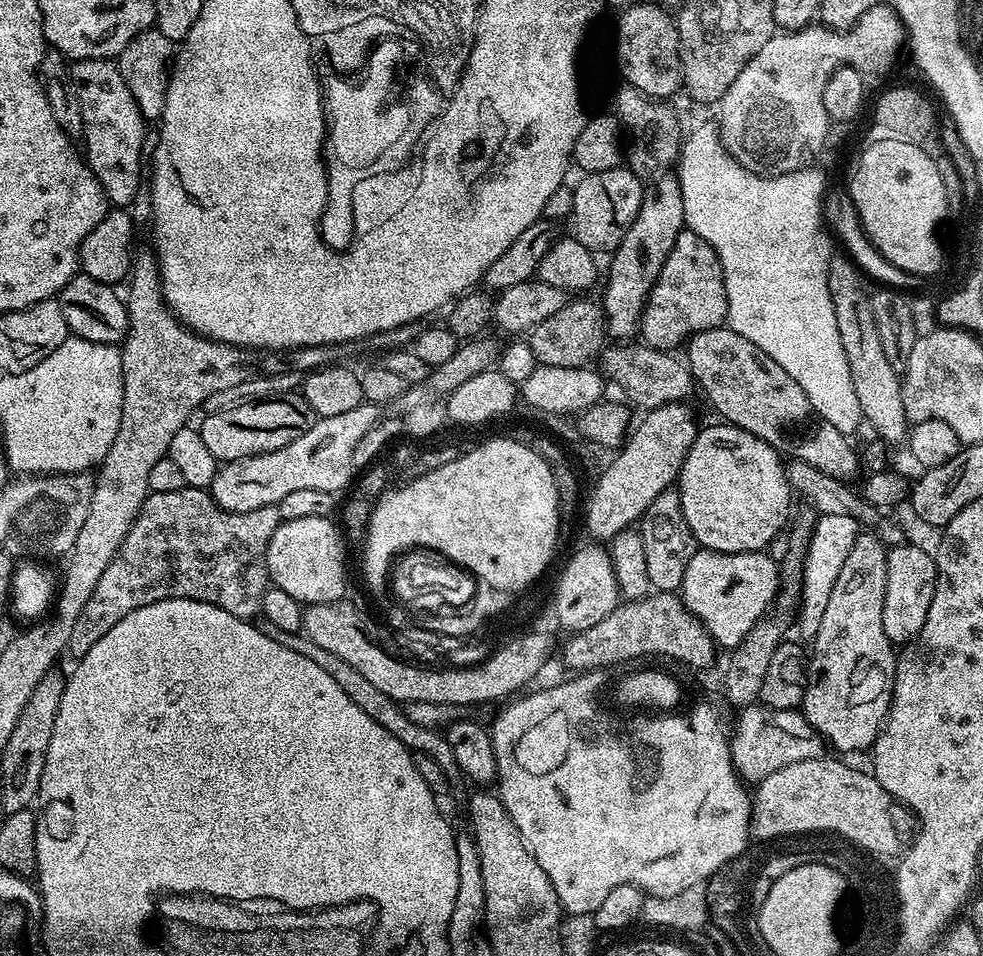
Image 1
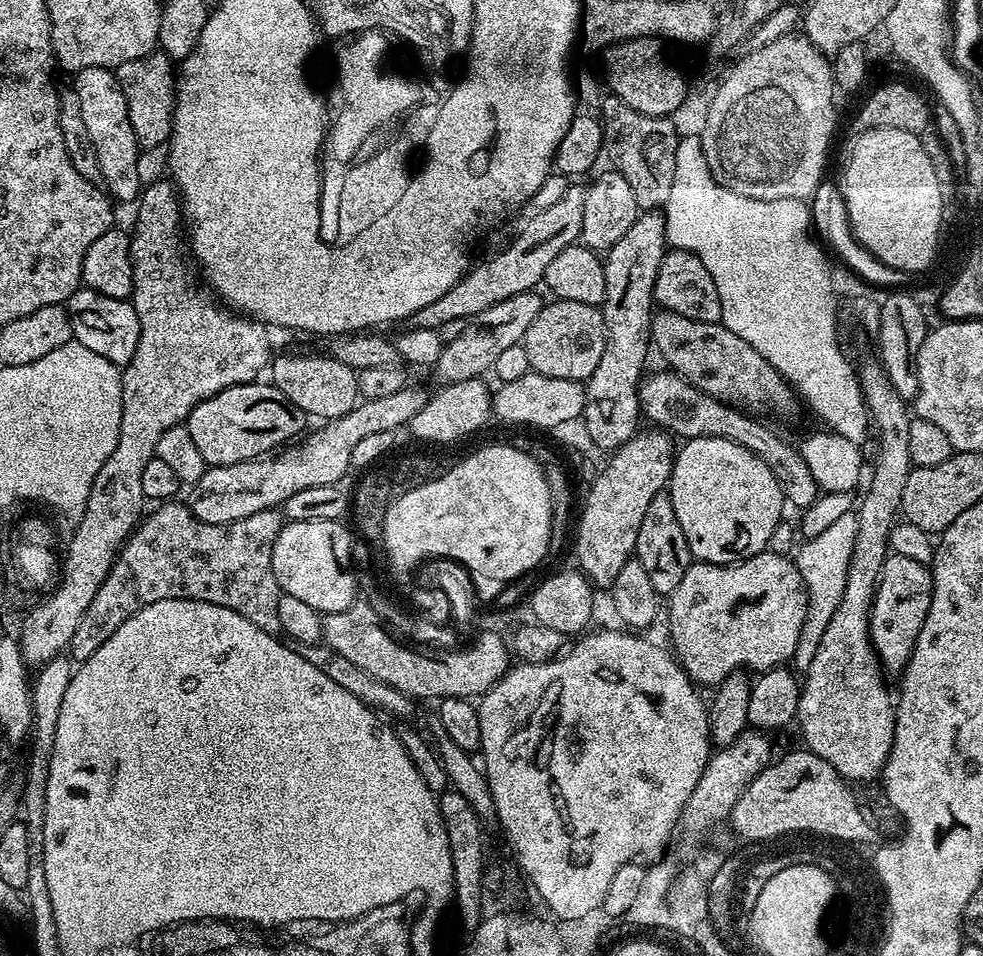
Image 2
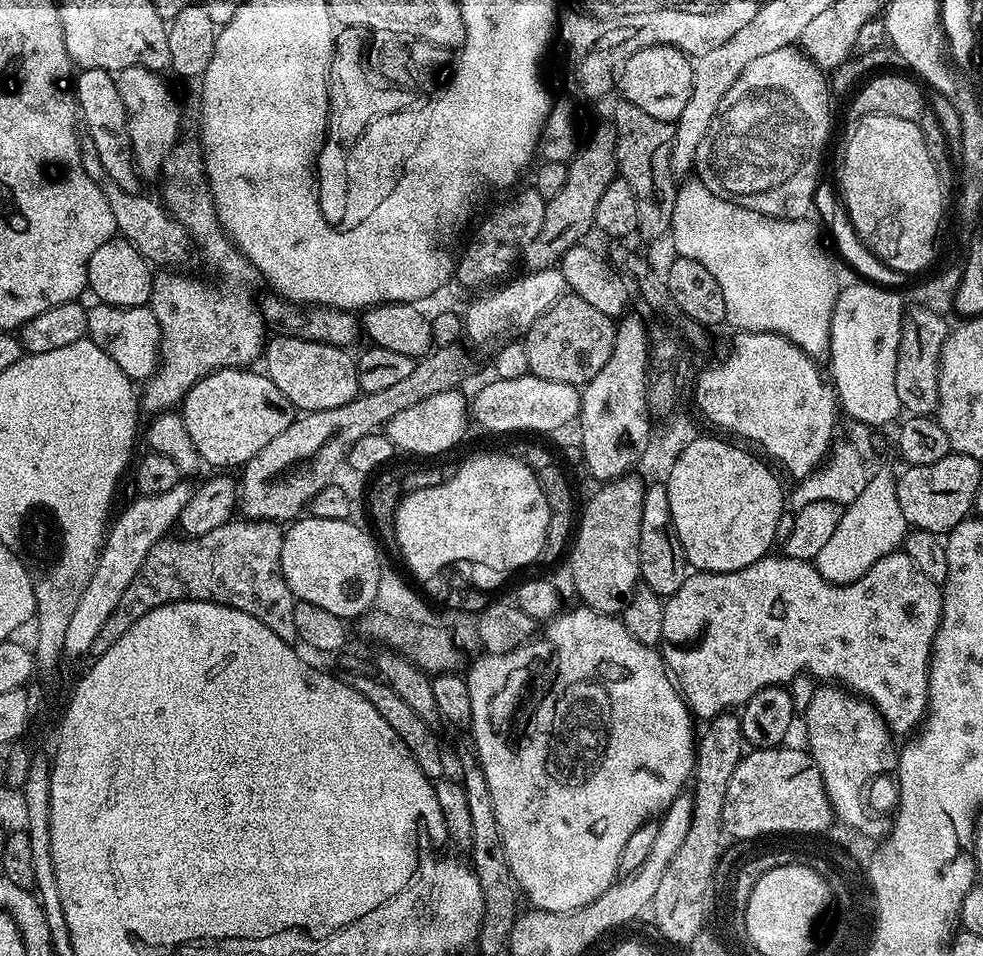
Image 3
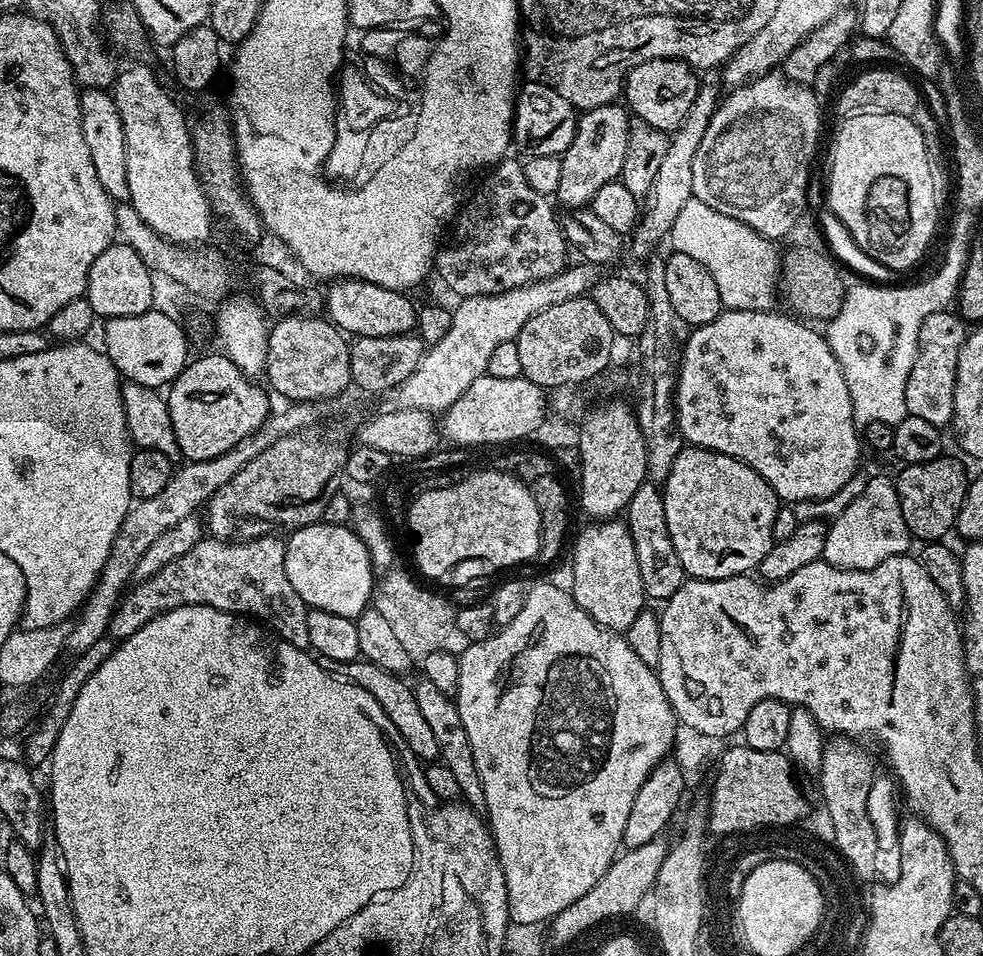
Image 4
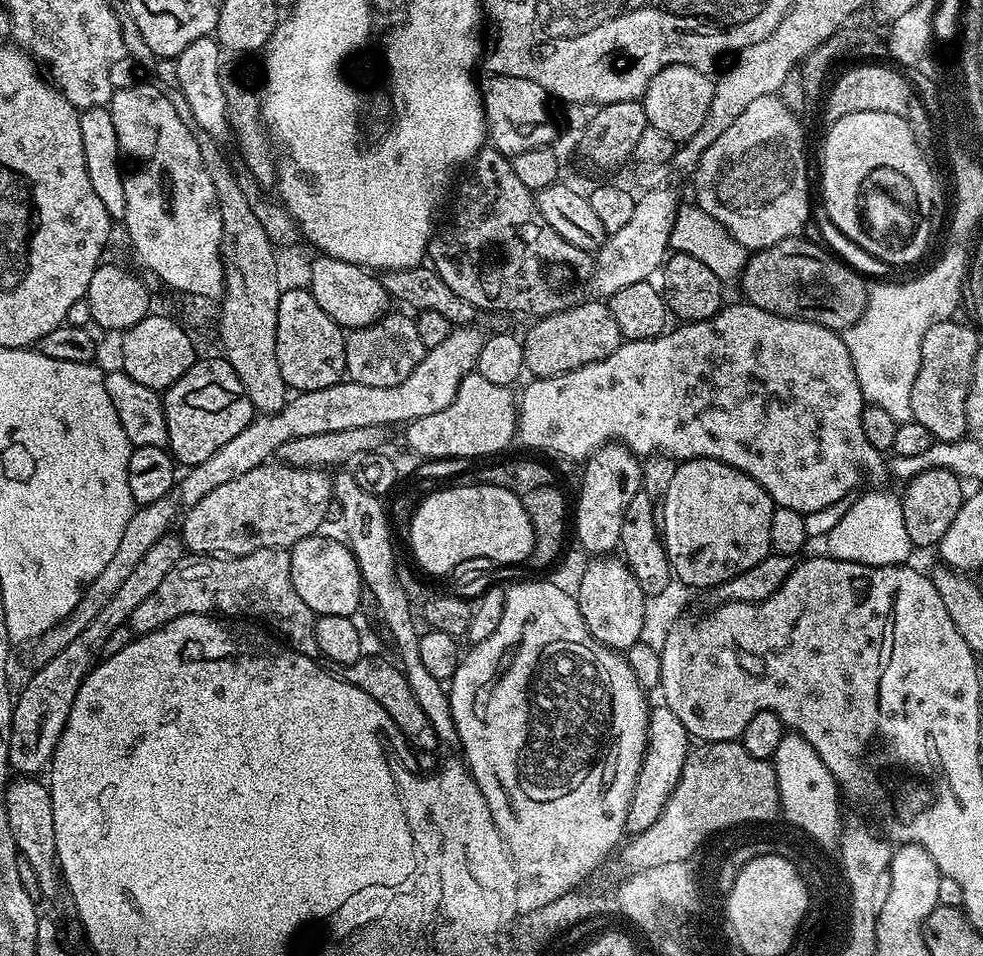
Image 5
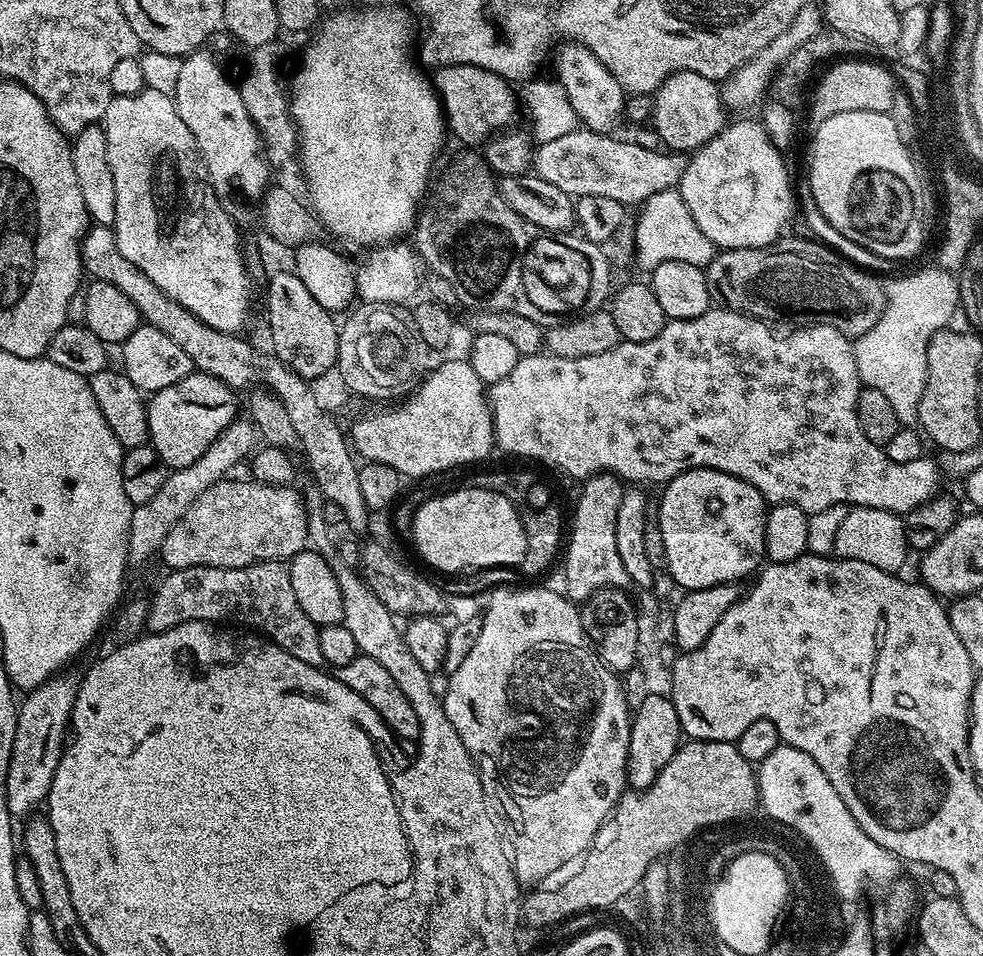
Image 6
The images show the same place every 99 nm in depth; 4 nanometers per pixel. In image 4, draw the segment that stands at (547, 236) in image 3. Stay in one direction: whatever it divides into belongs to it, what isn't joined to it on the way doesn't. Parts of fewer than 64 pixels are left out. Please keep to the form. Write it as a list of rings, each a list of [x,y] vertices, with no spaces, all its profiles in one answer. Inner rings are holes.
[[[619,103],[587,109],[577,119],[574,140],[561,156],[561,181],[555,195],[565,209],[587,207],[602,186],[619,179],[622,166],[625,165],[631,125],[629,111]]]

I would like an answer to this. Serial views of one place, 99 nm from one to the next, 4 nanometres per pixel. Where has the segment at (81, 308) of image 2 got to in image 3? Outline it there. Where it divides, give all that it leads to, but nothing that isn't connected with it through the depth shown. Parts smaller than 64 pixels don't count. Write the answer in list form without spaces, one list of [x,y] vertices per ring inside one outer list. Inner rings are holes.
[[[93,303],[88,308],[88,335],[96,345],[134,382],[148,380],[160,363],[160,327],[158,318],[154,318],[151,307],[115,308],[109,304]]]

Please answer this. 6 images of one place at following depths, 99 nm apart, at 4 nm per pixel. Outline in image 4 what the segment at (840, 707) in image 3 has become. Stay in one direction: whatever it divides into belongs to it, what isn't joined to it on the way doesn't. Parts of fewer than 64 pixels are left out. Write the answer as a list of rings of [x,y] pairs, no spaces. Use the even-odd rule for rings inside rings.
[[[846,736],[829,739],[824,746],[822,766],[818,773],[820,779],[820,796],[824,799],[824,808],[828,811],[828,820],[832,823],[832,836],[836,852],[844,849],[851,860],[855,861],[856,869],[868,873],[873,865],[872,852],[874,841],[870,817],[866,812],[866,798],[869,797],[871,782],[874,777],[872,760],[856,748],[857,741]]]

